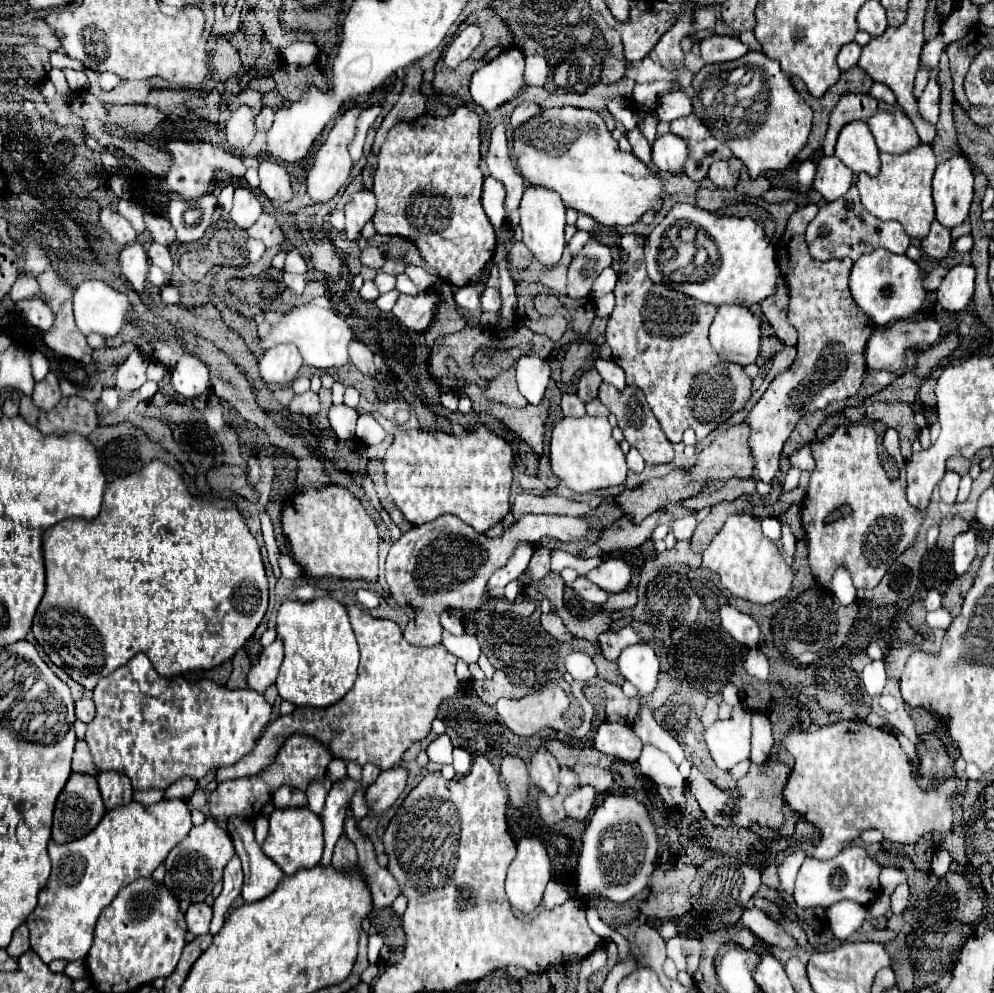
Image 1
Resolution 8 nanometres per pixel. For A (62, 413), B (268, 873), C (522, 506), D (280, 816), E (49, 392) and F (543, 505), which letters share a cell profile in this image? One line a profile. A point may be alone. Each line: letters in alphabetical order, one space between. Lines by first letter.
A
B
C F
D
E

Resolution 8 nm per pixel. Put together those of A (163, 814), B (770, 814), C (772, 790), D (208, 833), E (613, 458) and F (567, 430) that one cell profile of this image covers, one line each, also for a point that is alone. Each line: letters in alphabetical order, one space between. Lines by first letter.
A
B C
D
E F

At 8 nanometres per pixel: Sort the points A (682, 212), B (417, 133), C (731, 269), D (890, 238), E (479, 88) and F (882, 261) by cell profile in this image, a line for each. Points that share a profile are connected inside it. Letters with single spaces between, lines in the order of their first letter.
A C
B
D
E
F

